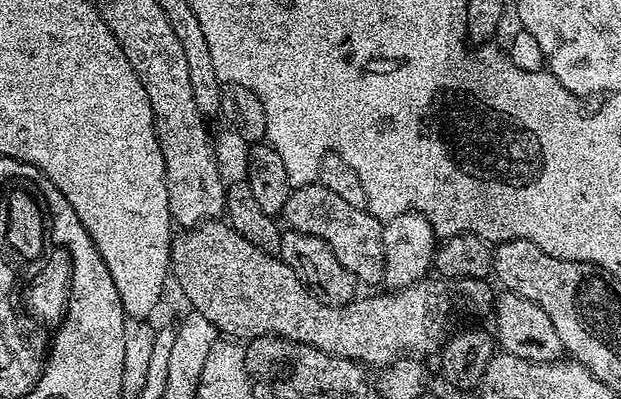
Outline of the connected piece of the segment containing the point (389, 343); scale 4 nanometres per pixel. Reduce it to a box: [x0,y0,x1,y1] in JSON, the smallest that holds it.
[170,221,494,365]

